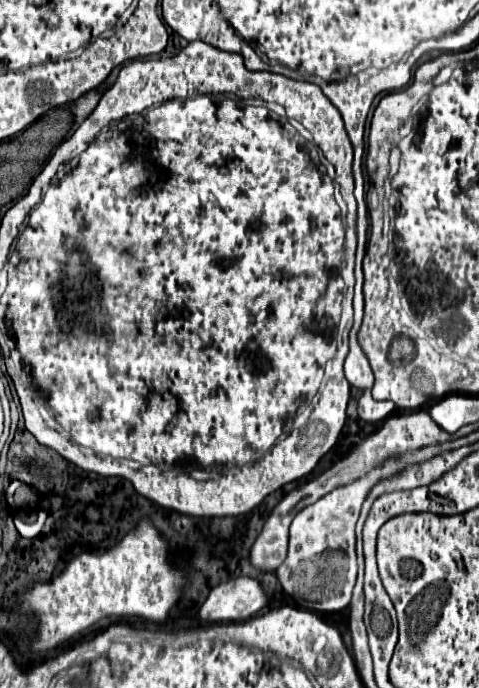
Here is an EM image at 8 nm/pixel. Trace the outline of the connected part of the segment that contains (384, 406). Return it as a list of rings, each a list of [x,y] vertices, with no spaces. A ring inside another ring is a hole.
[[[365,390],[363,396],[359,398],[359,418],[363,418],[365,422],[385,420],[387,416],[393,414],[393,410],[395,410],[393,402],[377,402],[373,400],[369,390]]]

